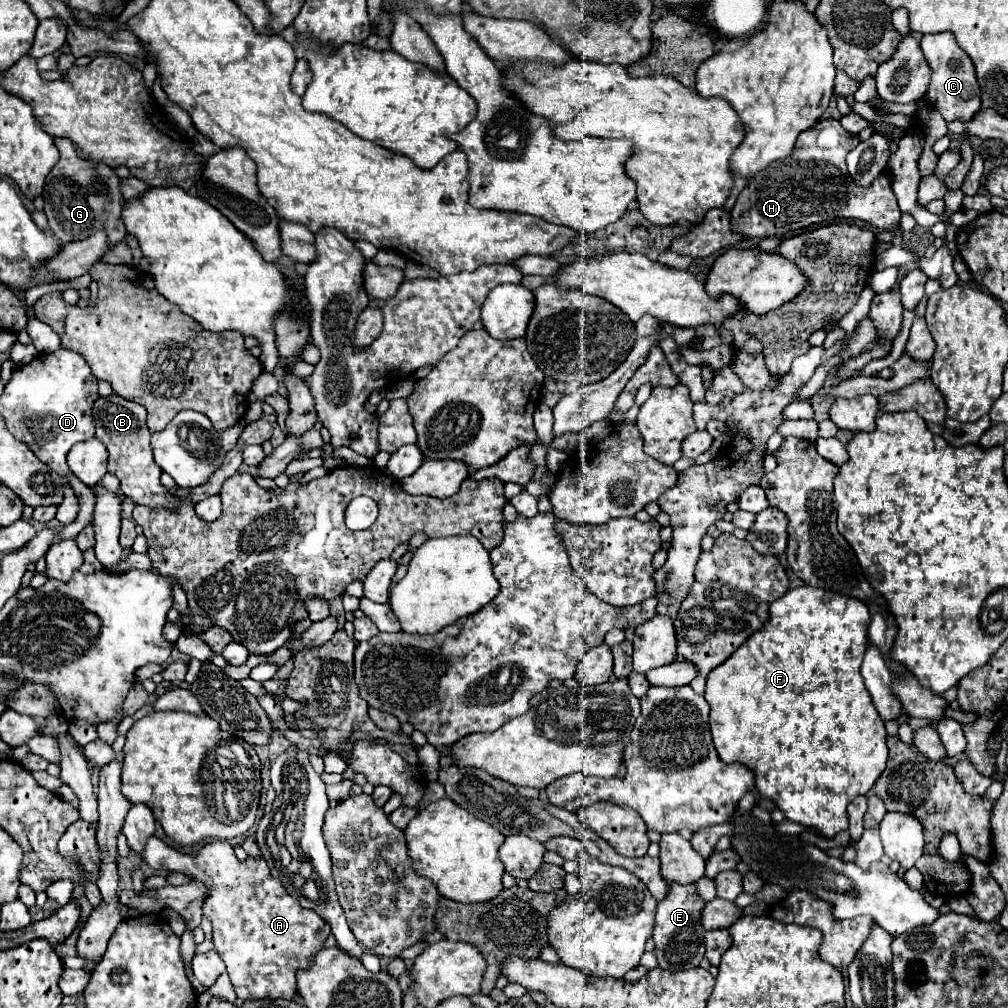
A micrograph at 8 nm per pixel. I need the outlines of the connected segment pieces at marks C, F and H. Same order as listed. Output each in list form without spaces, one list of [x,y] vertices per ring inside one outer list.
[[[952,33],[922,35],[920,49],[924,53],[928,67],[932,69],[930,85],[926,91],[926,97],[932,103],[932,107],[938,109],[938,113],[948,121],[972,119],[980,109],[980,87],[976,81],[976,71],[974,71],[972,59],[956,45],[956,39],[952,37]]]
[[[810,585],[790,589],[784,597],[776,599],[770,605],[770,623],[764,627],[764,631],[758,631],[752,637],[748,637],[748,641],[744,645],[740,645],[740,649],[736,653],[732,653],[732,657],[728,657],[728,661],[724,661],[724,665],[718,665],[716,669],[712,669],[712,673],[708,675],[708,681],[706,681],[704,699],[710,705],[710,731],[712,731],[712,741],[714,741],[714,747],[718,751],[720,759],[724,763],[742,763],[748,769],[752,769],[754,785],[762,797],[772,801],[786,815],[786,819],[814,829],[824,839],[834,839],[840,831],[844,831],[848,827],[848,813],[846,813],[848,803],[854,797],[866,795],[872,789],[872,785],[876,783],[880,773],[886,769],[886,761],[888,761],[884,721],[878,715],[876,707],[872,705],[870,693],[866,691],[862,675],[860,675],[862,657],[864,657],[864,651],[868,645],[868,633],[866,633],[868,625],[870,625],[870,611],[858,599],[838,595],[832,591],[824,591],[818,587],[810,587]]]
[[[822,119],[808,131],[798,135],[794,153],[784,159],[784,161],[774,161],[770,163],[762,173],[750,179],[750,183],[742,189],[742,193],[736,199],[734,209],[730,211],[730,223],[732,231],[740,233],[742,237],[784,237],[792,231],[802,231],[810,225],[822,225],[822,223],[832,223],[836,219],[858,219],[864,223],[870,223],[876,229],[888,229],[892,231],[894,227],[900,225],[900,209],[896,195],[892,191],[892,181],[890,175],[883,171],[871,184],[868,189],[860,189],[854,185],[852,177],[848,177],[846,171],[846,155],[860,143],[858,135],[848,133],[838,121],[834,119]]]

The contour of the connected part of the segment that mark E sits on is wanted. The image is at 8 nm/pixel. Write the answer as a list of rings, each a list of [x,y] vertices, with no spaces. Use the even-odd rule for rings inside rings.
[[[680,883],[670,885],[666,899],[658,903],[656,925],[652,933],[652,939],[656,943],[654,953],[660,969],[680,971],[680,969],[692,969],[700,965],[704,957],[704,933],[706,933],[700,923],[702,907],[704,907],[704,901],[696,895],[694,885],[680,885]]]

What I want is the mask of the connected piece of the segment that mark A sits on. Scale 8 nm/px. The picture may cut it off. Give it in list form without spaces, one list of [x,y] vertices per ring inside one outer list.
[[[150,837],[142,859],[154,869],[184,873],[210,889],[202,915],[212,923],[214,951],[226,963],[226,973],[240,999],[292,999],[296,995],[296,973],[310,967],[330,927],[284,891],[262,857],[238,861],[228,841],[210,841],[192,857]]]

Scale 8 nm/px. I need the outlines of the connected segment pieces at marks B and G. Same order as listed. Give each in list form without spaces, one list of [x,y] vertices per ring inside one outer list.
[[[120,395],[112,397],[100,397],[92,407],[92,417],[96,421],[96,439],[100,439],[108,453],[108,473],[116,475],[120,479],[122,493],[136,505],[146,507],[166,507],[170,511],[178,509],[180,497],[172,495],[162,483],[154,457],[150,447],[150,431],[146,427],[146,409],[134,401],[122,399]]]
[[[56,137],[54,143],[60,151],[60,161],[48,173],[42,193],[44,213],[48,217],[52,233],[62,243],[70,243],[88,239],[96,231],[104,231],[108,235],[110,245],[120,243],[126,235],[126,229],[120,219],[122,193],[120,193],[120,179],[116,177],[114,169],[104,163],[80,159],[70,139]]]

